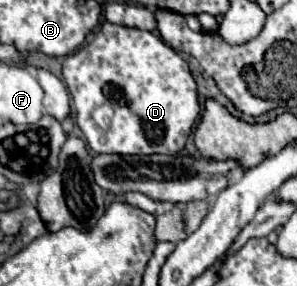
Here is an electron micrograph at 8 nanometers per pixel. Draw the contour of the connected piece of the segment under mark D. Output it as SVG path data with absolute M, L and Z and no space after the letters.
M104 21L90 43L64 59L62 75L74 99L78 127L86 135L86 141L94 153L174 155L184 149L190 129L200 111L196 81L192 79L186 61L154 31L142 31Z

